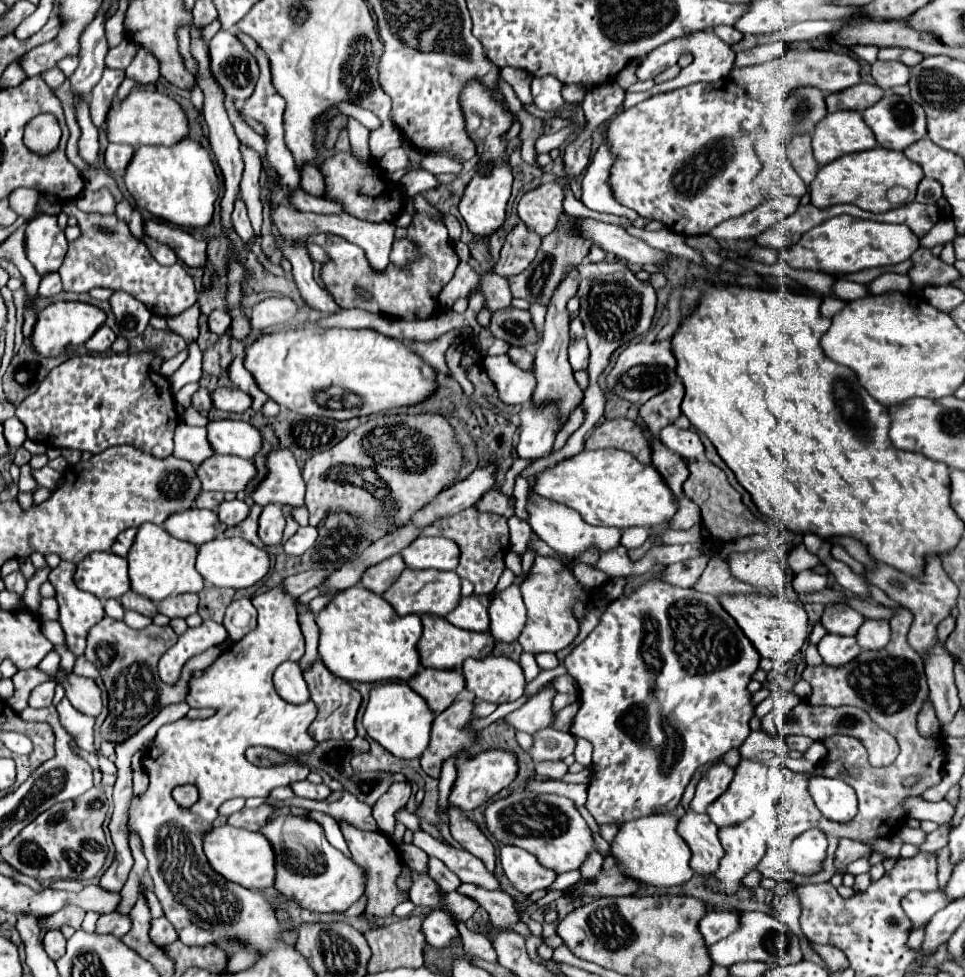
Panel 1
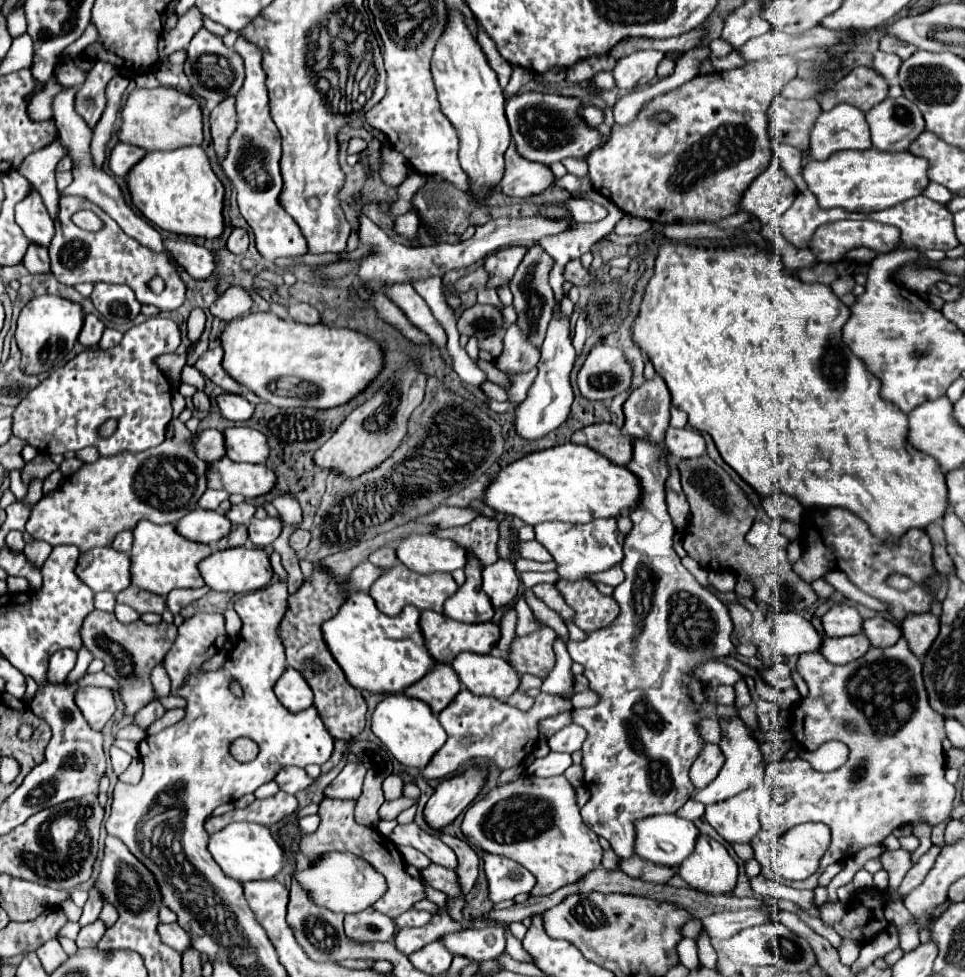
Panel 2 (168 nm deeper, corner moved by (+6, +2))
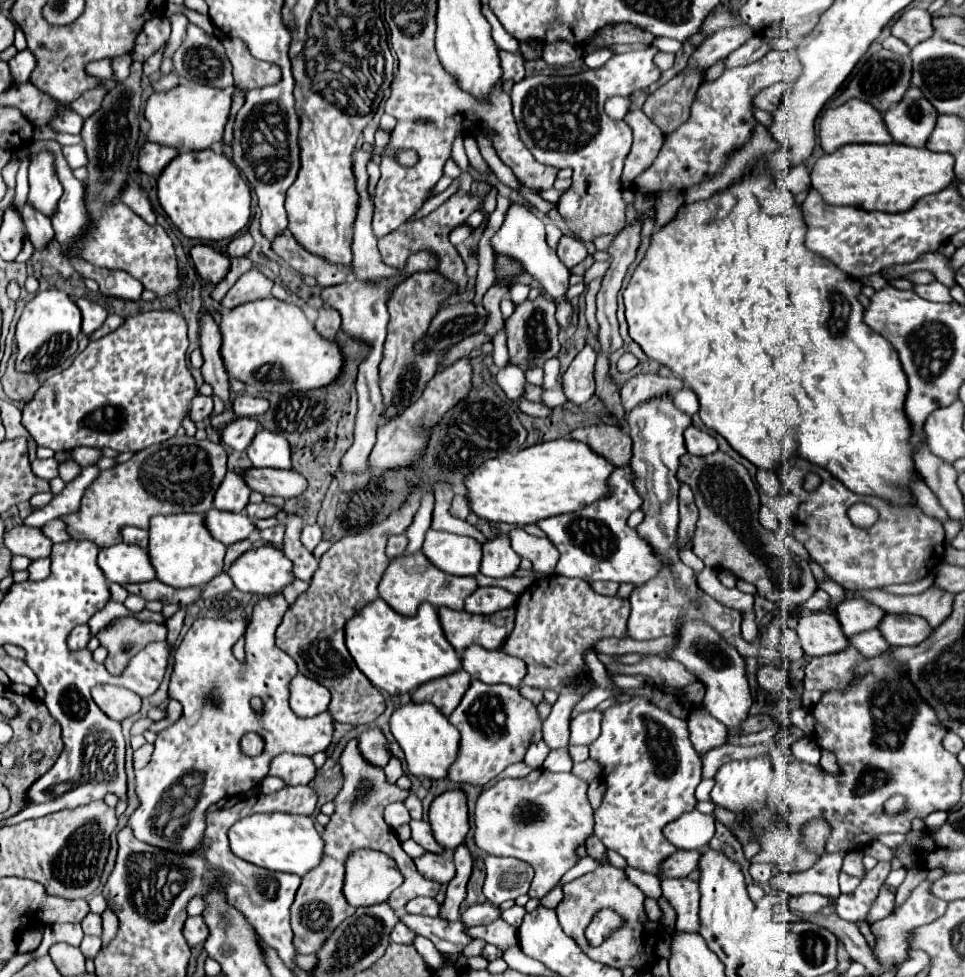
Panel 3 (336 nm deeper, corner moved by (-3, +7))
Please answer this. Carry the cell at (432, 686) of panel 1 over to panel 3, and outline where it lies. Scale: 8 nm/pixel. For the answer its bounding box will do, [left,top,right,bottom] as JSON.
[412,670,470,716]

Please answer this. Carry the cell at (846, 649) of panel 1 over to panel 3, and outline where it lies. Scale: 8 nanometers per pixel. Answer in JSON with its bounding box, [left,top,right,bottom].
[850,630,890,658]

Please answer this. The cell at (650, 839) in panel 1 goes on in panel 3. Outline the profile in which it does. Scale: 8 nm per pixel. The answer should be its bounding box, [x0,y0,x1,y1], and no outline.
[664,810,714,850]

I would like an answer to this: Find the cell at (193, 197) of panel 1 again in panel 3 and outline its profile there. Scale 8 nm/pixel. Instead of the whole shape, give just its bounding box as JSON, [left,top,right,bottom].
[158,150,252,240]

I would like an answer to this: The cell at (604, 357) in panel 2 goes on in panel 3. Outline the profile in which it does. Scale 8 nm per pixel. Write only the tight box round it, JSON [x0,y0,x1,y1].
[562,346,596,404]

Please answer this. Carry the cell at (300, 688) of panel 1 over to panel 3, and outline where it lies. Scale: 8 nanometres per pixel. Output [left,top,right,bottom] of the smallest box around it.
[290,674,330,718]

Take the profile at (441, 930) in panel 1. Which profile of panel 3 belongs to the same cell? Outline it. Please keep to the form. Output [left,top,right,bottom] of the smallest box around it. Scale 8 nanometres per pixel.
[406,898,440,916]

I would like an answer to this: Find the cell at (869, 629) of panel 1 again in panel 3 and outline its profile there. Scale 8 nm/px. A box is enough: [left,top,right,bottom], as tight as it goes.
[880,614,932,646]

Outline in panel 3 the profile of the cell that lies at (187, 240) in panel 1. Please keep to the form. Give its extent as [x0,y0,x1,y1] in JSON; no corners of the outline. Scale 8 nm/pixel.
[190,244,230,284]

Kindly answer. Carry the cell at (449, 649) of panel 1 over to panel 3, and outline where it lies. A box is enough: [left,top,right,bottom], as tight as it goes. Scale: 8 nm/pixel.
[438,608,514,654]

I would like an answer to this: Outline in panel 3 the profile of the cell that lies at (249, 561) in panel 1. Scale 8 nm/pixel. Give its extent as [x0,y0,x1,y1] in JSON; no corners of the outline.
[228,546,294,596]

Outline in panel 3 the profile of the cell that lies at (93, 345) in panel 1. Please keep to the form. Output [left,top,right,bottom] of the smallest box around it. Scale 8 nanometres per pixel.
[74,298,108,334]

